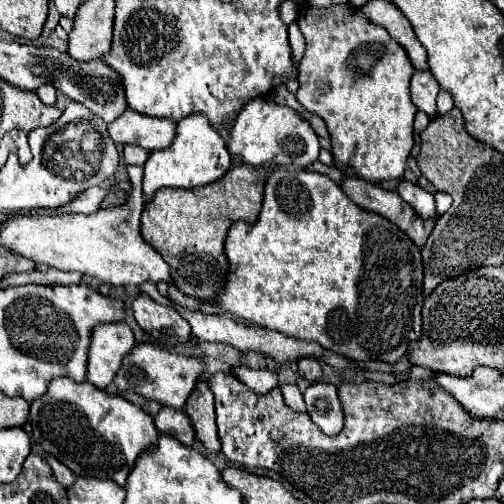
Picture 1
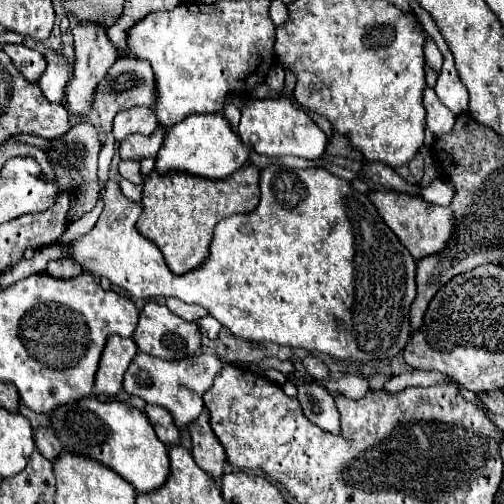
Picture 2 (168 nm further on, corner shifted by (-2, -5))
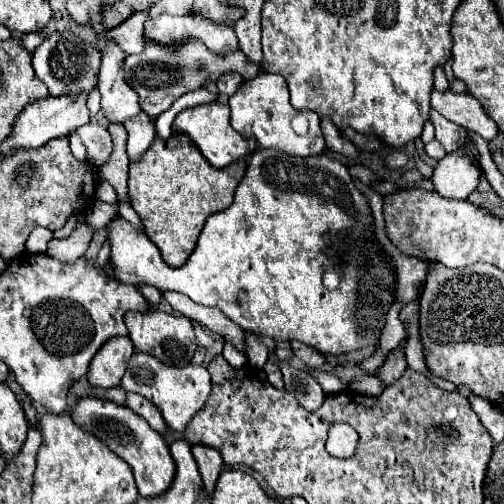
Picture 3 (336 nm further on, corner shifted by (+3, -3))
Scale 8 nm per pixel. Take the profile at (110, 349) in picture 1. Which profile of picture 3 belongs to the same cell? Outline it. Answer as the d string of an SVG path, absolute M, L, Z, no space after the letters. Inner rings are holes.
M129 337L109 339L89 363L89 371L87 371L89 383L103 389L119 387L121 377L133 353L135 353L135 347Z

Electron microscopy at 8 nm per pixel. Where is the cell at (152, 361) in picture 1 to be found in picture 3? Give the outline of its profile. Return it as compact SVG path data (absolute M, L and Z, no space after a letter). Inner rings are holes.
M133 353L127 373L121 381L125 391L135 391L147 397L163 415L165 423L173 429L183 433L191 417L203 407L209 397L209 373L203 365L185 365L185 367L169 367L159 359L151 357L149 353Z

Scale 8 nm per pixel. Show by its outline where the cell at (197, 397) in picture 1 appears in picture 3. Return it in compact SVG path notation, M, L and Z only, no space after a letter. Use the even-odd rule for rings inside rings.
M193 445L193 455L195 455L195 461L199 465L199 473L203 477L203 489L207 495L211 495L215 489L215 483L221 475L223 459L221 459L219 451L205 447L205 445Z

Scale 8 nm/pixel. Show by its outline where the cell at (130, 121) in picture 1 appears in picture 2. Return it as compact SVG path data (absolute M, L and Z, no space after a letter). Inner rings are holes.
M132 107L128 111L118 111L114 117L112 135L116 141L124 141L128 135L152 135L158 129L156 115L148 107Z

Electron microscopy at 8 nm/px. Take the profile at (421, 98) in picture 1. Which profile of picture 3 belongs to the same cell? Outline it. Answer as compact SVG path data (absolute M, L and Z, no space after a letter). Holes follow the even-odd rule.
M431 111L431 121L435 123L435 139L443 145L447 153L467 143L467 131L461 125L455 125L453 121L441 117L437 111Z

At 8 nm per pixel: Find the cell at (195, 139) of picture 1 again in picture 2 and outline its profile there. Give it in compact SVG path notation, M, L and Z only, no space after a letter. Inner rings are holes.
M222 113L190 115L166 131L164 143L156 157L154 171L160 175L190 173L204 179L226 179L244 165L248 153L250 149L244 147L244 143L240 143L238 135L230 129Z

